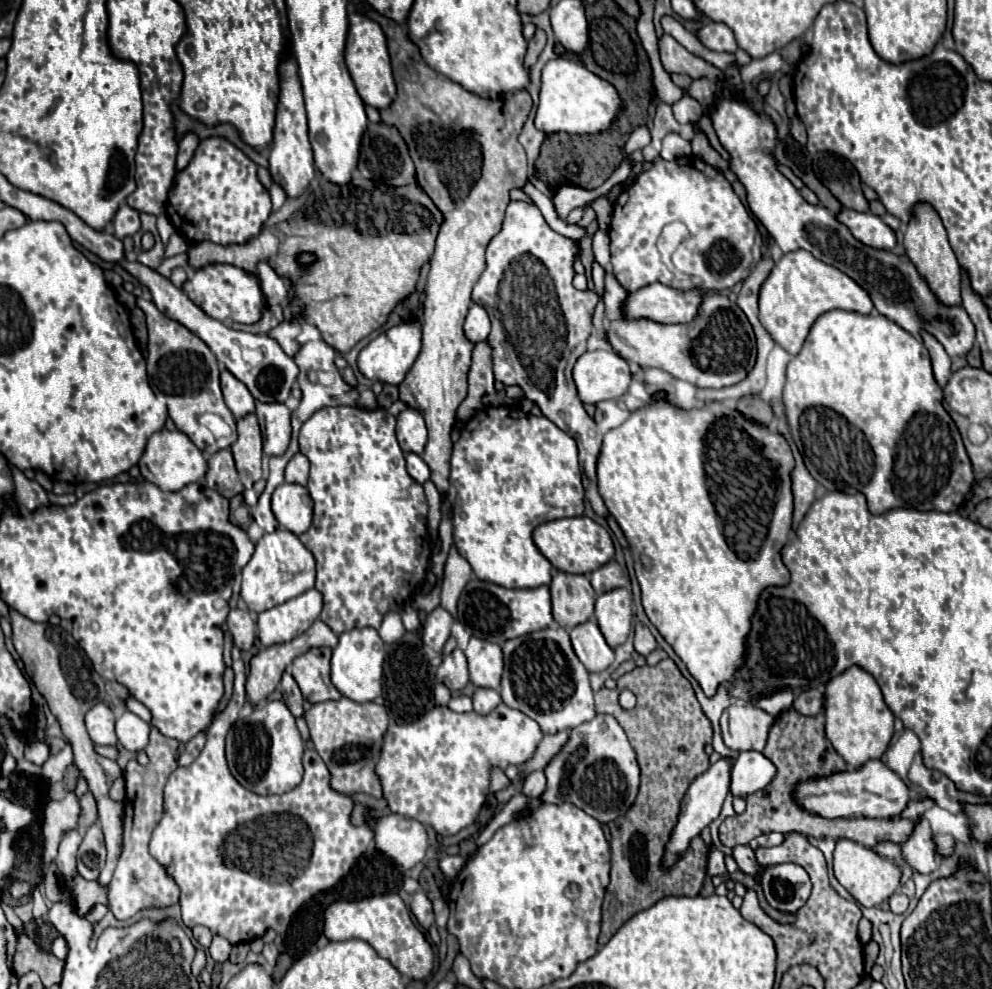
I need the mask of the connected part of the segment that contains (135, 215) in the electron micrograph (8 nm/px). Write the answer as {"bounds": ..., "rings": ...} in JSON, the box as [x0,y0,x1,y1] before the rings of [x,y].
{"bounds":[113,203,141,239],"rings":[[[123,203],[119,207],[119,211],[115,213],[113,219],[113,231],[119,239],[127,237],[127,235],[135,235],[141,229],[141,219],[139,219],[139,211],[129,207],[127,203]]]}

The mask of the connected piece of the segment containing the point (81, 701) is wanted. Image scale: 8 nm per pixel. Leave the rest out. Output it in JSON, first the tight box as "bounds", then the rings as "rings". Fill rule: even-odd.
{"bounds":[11,609,123,885],"rings":[[[13,609],[11,613],[11,627],[13,627],[13,645],[15,651],[19,653],[23,665],[25,665],[25,675],[29,677],[29,681],[35,685],[35,689],[45,697],[49,711],[57,717],[63,735],[67,737],[69,745],[73,747],[73,763],[79,769],[79,777],[83,777],[91,789],[91,793],[97,799],[97,813],[99,813],[99,823],[103,827],[103,835],[105,835],[105,843],[107,843],[107,865],[99,875],[99,883],[107,885],[111,881],[111,875],[115,871],[117,859],[121,855],[121,841],[123,841],[123,803],[113,801],[109,797],[109,789],[113,785],[115,779],[121,777],[121,767],[117,765],[117,761],[101,757],[95,751],[93,741],[87,735],[85,729],[85,713],[97,705],[99,701],[105,699],[105,681],[101,675],[95,673],[91,661],[87,659],[87,655],[83,653],[83,649],[79,649],[79,645],[65,633],[53,633],[53,641],[47,637],[47,623],[33,623],[31,619],[15,613]]]}

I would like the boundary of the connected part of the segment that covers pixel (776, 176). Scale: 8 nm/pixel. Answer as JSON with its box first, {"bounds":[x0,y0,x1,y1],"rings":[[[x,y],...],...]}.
{"bounds":[711,99,975,357],"rings":[[[721,99],[711,113],[713,127],[721,145],[731,153],[731,171],[747,189],[747,201],[753,215],[765,225],[777,245],[787,251],[807,249],[819,261],[829,263],[851,277],[871,297],[875,311],[901,325],[911,335],[919,331],[931,333],[949,353],[949,357],[963,357],[975,343],[975,327],[963,307],[943,305],[917,267],[907,261],[907,255],[873,249],[863,245],[851,231],[837,221],[837,217],[823,205],[809,205],[799,191],[777,171],[773,149],[777,145],[777,129],[767,115],[757,115],[751,107],[737,99]]]}

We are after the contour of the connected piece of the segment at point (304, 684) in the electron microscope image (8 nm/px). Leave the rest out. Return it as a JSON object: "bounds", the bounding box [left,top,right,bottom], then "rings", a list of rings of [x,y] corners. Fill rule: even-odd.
{"bounds":[291,647,341,703],"rings":[[[331,647],[309,649],[307,653],[295,657],[295,661],[291,663],[291,675],[309,703],[341,699],[341,693],[331,683],[329,663]]]}

